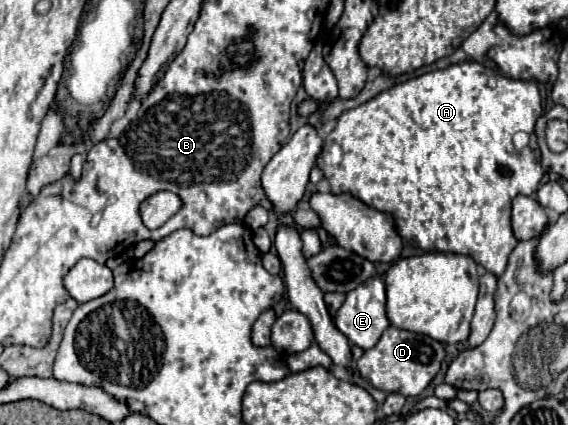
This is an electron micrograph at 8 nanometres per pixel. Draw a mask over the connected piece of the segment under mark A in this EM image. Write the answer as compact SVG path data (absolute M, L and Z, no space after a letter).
M461 62L461 64L453 64L449 68L443 68L443 70L435 70L435 72L427 72L423 76L411 78L411 80L407 80L403 84L397 84L397 86L377 94L373 100L369 100L369 102L341 114L335 130L324 141L321 155L317 160L317 166L323 170L323 176L329 180L333 194L335 192L349 192L351 196L359 198L367 206L371 206L371 208L375 208L379 212L393 214L399 234L407 242L411 242L413 246L417 246L421 250L427 250L427 252L455 252L455 254L471 256L477 264L483 264L485 270L501 276L505 266L507 266L507 258L509 258L511 250L517 244L517 238L513 236L513 230L511 230L511 200L517 194L535 194L537 186L539 186L539 182L543 178L543 170L539 166L539 150L533 152L527 146L521 152L517 152L513 148L511 138L519 130L531 134L535 130L535 122L537 122L537 118L541 114L543 114L541 96L539 96L539 88L537 88L535 82L507 78L507 76L503 76L503 74L483 66L479 62Z

